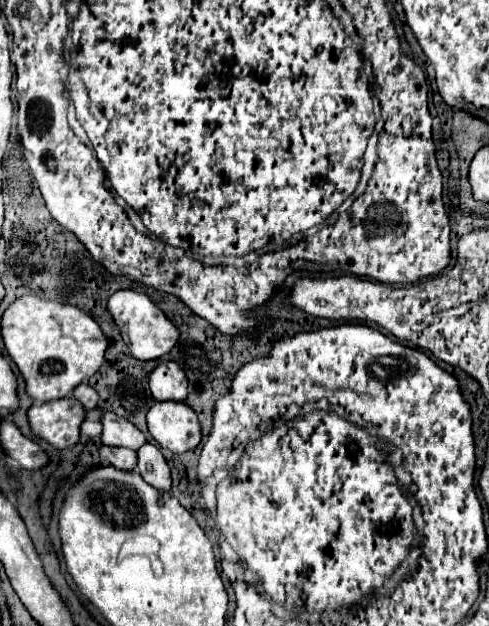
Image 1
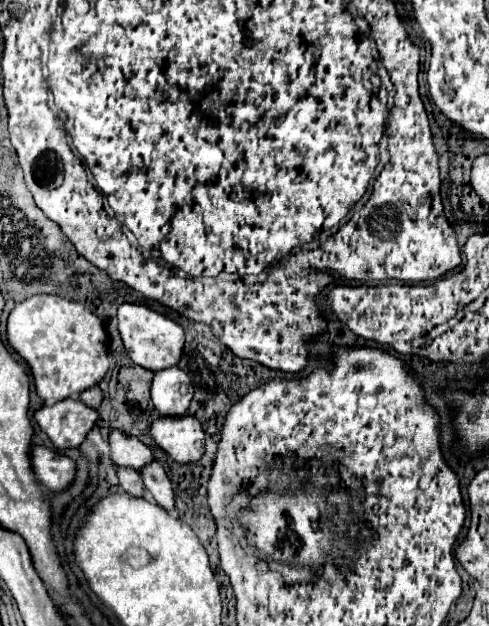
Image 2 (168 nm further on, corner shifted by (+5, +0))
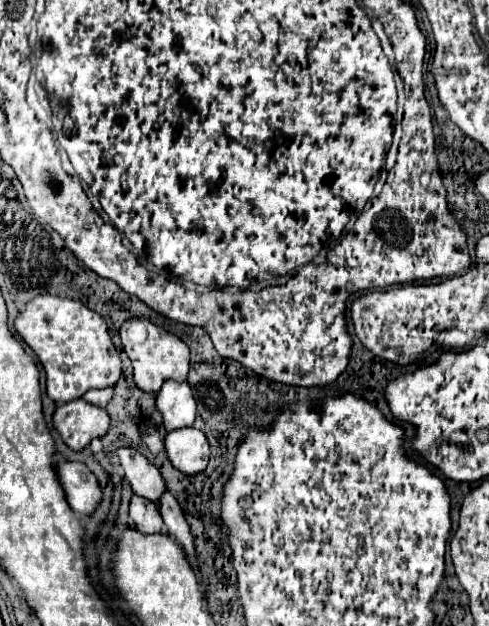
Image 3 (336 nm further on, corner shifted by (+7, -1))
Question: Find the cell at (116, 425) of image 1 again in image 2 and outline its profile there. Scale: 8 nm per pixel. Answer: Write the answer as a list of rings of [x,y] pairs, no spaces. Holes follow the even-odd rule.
[[[112,428],[108,444],[110,444],[112,462],[120,466],[132,466],[140,470],[144,464],[148,464],[148,460],[152,460],[150,448],[144,442],[140,442],[136,436],[126,434],[124,430]]]

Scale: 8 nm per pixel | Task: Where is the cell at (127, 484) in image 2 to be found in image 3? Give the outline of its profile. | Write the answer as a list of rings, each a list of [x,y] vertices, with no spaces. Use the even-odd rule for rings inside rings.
[[[132,497],[132,501],[130,501],[130,519],[132,519],[134,529],[138,529],[144,535],[166,533],[158,507],[150,501],[142,501],[140,497]]]

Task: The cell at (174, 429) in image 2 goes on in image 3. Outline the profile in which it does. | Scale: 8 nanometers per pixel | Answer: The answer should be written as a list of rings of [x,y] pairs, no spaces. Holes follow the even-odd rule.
[[[194,427],[170,431],[166,435],[166,451],[172,465],[184,475],[202,473],[210,459],[208,439]]]

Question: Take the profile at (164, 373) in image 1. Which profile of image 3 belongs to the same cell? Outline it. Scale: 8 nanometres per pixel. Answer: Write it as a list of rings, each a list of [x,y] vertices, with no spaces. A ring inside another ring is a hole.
[[[166,381],[166,385],[162,385],[160,393],[156,395],[156,407],[162,413],[164,427],[168,431],[194,425],[196,401],[188,383],[178,385],[174,381]]]

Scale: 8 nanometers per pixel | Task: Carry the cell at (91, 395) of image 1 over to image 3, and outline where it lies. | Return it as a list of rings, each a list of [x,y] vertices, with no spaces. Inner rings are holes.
[[[106,387],[106,389],[94,389],[94,391],[86,393],[82,399],[92,403],[92,405],[96,405],[96,407],[106,407],[108,401],[112,399],[112,395],[114,395],[114,389]]]

